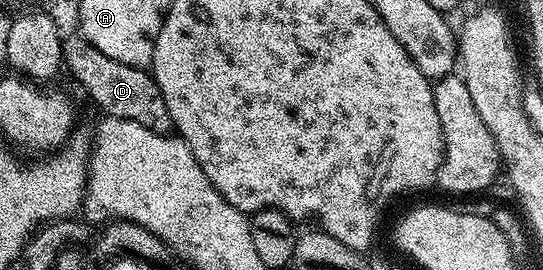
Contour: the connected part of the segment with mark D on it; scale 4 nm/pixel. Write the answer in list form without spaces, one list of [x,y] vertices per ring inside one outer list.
[[[80,34],[66,35],[61,45],[61,59],[64,67],[69,68],[77,84],[98,104],[106,116],[127,118],[131,122],[139,122],[139,126],[147,126],[156,132],[168,133],[171,125],[167,102],[163,102],[163,94],[146,69],[127,66],[123,62],[115,62],[107,58],[107,54],[95,50],[91,42],[87,42]]]

